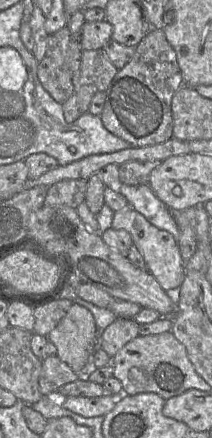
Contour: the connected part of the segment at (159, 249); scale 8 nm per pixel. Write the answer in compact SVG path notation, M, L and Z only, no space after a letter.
M129 204L123 209L114 212L112 227L123 229L130 233L133 244L144 258L146 269L156 278L165 291L181 286L184 280L184 260L182 259L178 244L171 233L161 230L150 223Z

